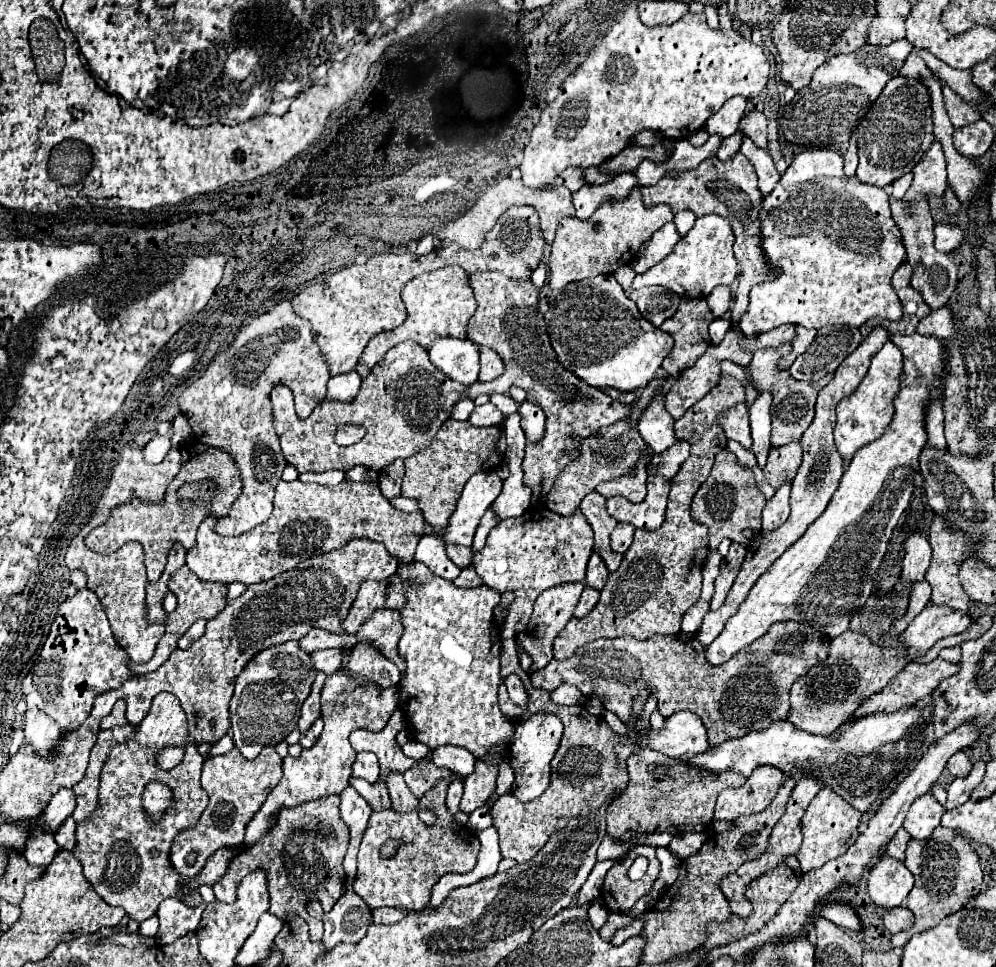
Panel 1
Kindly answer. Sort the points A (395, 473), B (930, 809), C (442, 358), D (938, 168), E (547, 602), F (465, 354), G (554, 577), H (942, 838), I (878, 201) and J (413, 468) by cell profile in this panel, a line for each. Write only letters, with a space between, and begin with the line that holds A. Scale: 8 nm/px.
A
B
C F
D
E
G
H
I
J

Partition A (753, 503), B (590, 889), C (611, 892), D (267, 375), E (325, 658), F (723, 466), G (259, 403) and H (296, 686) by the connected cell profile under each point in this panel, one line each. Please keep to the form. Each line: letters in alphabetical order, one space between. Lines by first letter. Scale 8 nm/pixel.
A F
B
C
D G
E
H

